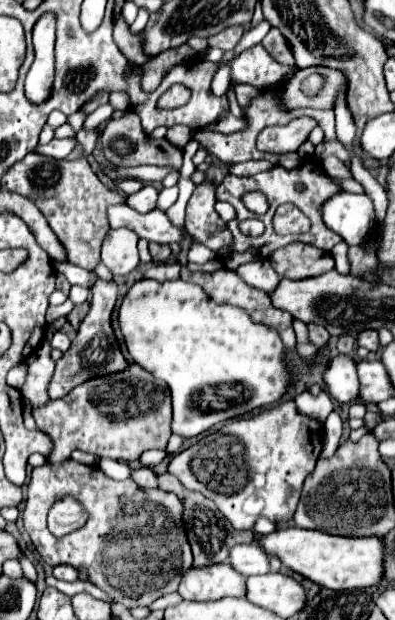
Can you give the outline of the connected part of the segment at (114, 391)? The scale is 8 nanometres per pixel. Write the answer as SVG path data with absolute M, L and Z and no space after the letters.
M130 363L122 373L92 377L90 381L74 387L62 399L50 399L46 405L32 409L38 429L54 437L54 451L50 463L70 459L72 451L86 451L96 457L132 463L146 449L166 449L172 435L172 401L170 389L164 381L154 379L140 365Z

